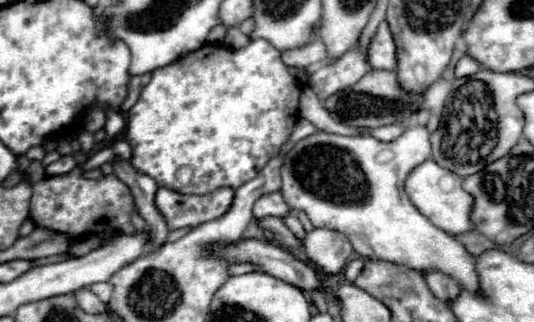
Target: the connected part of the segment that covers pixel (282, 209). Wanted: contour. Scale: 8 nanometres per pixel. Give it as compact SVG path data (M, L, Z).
M276 191L276 193L268 193L268 195L262 195L256 203L254 203L254 217L258 219L264 219L264 217L286 217L290 213L290 205L282 199L282 193Z

